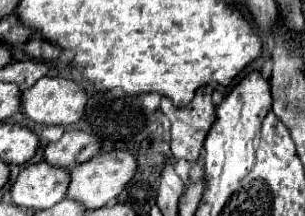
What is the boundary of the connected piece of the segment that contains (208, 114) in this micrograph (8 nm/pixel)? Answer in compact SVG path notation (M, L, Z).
M214 86L198 88L194 100L184 108L176 108L172 100L162 98L160 110L168 116L172 124L170 148L176 160L196 162L200 158L204 138L216 122L216 106L212 102L212 92Z

